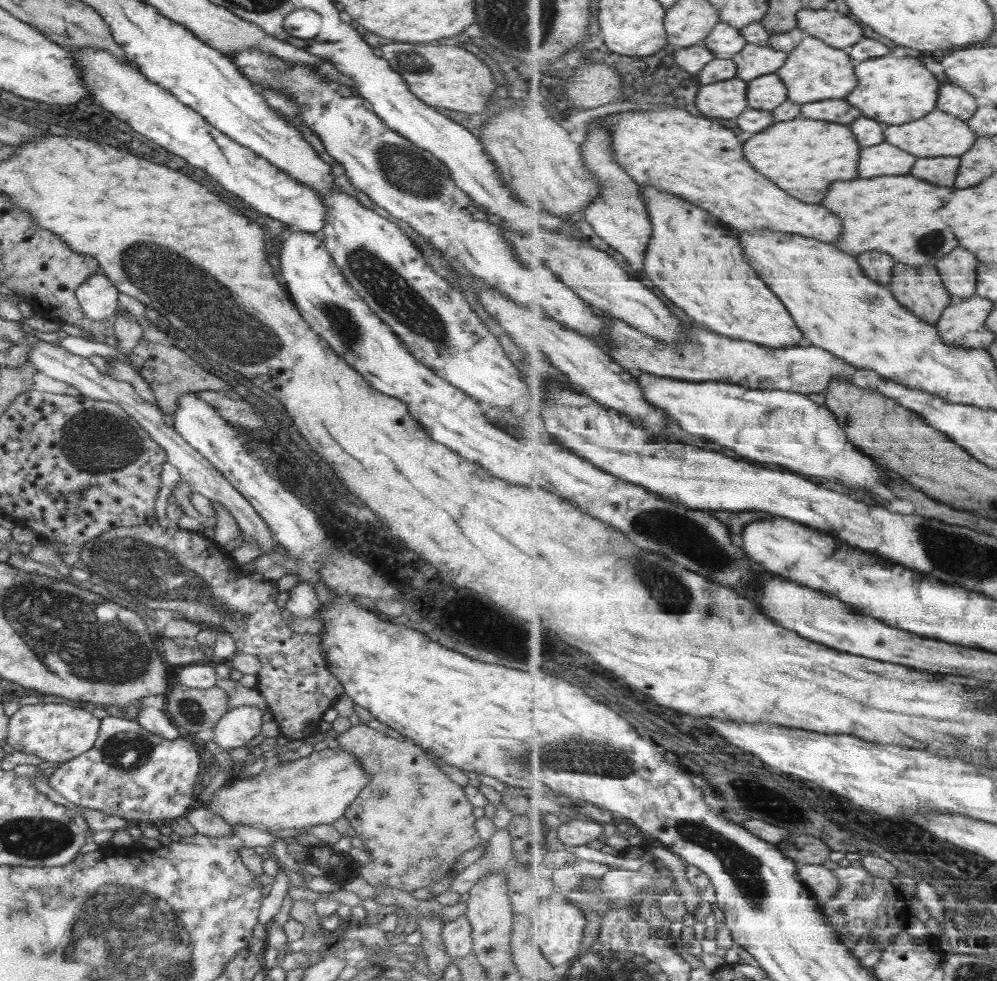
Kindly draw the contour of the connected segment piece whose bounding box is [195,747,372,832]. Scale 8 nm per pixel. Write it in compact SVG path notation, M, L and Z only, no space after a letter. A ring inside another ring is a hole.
M326 748L320 752L311 753L305 758L285 763L270 761L268 767L257 776L245 774L235 777L215 793L210 806L196 800L196 806L207 808L222 816L233 826L252 826L262 830L278 830L286 828L306 828L320 824L333 824L344 817L346 810L356 800L360 792L368 787L372 778L357 760L356 756L345 752L342 748Z

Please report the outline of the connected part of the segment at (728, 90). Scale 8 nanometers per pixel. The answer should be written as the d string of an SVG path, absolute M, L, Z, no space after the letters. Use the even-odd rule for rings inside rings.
M734 78L708 86L701 86L696 103L706 117L728 122L736 120L750 109L748 90L751 83L742 78Z

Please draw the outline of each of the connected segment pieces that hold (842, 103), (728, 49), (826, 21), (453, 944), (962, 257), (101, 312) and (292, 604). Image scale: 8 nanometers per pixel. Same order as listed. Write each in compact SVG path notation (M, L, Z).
M846 98L826 99L805 104L802 106L802 114L806 118L830 120L830 122L838 122L838 124L850 124L864 116L864 112L860 108L856 108L856 105L850 104Z
M722 21L712 30L712 34L706 38L705 43L711 51L718 55L718 58L733 59L750 42L743 35L742 29Z
M804 9L799 12L799 26L836 48L849 50L866 38L864 25L842 12L826 9Z
M466 915L454 918L442 925L442 940L444 948L451 960L468 956L472 950L472 927Z
M960 245L956 252L944 257L936 266L952 296L956 301L963 301L977 295L981 264L972 250Z
M102 272L88 277L77 290L77 302L89 320L103 322L112 319L120 309L119 291Z
M300 580L288 591L290 596L284 604L284 608L288 612L302 620L320 620L320 608L323 605L316 597L316 591L312 584Z

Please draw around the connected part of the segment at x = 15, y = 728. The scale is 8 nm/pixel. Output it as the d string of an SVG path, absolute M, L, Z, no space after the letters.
M65 703L27 704L9 718L6 742L16 751L38 756L45 762L64 764L94 747L100 720L90 711Z

